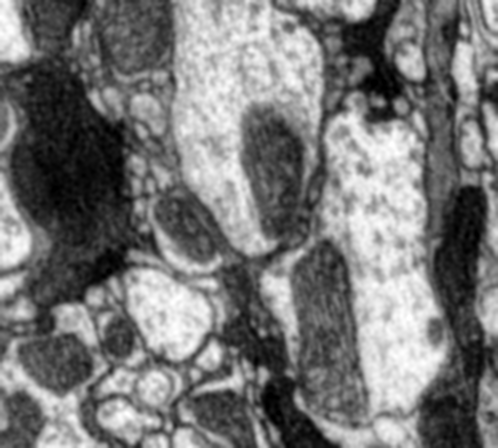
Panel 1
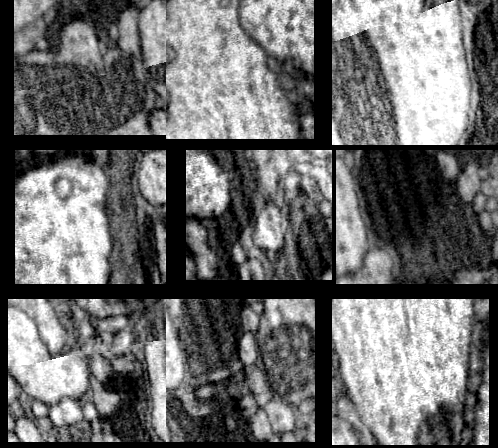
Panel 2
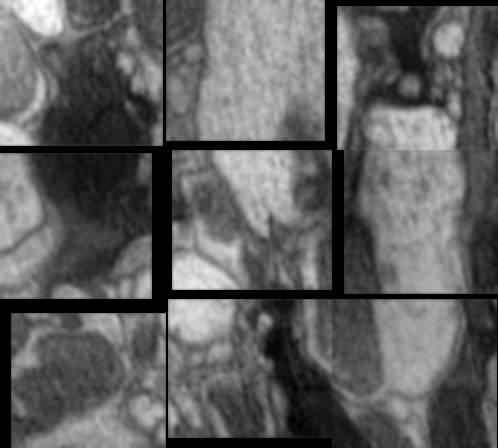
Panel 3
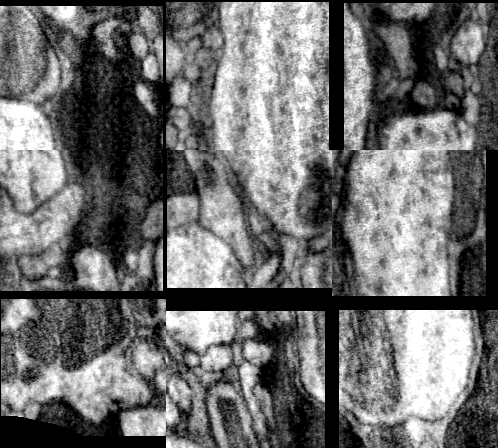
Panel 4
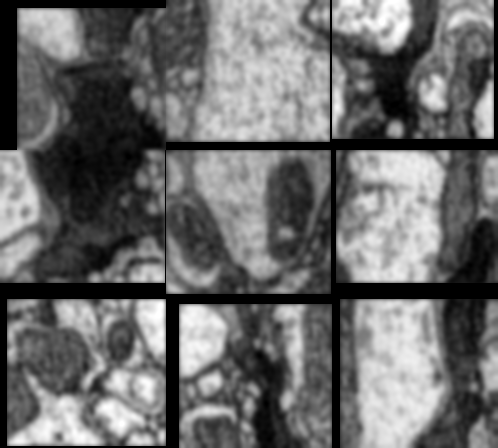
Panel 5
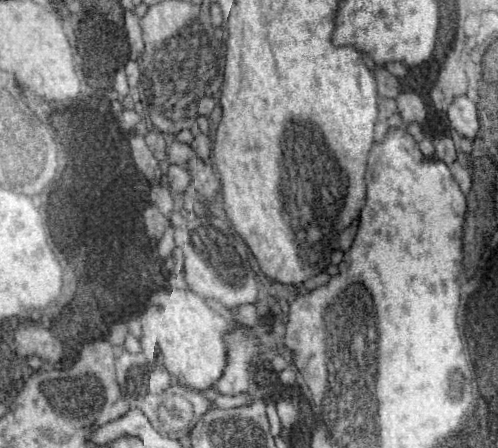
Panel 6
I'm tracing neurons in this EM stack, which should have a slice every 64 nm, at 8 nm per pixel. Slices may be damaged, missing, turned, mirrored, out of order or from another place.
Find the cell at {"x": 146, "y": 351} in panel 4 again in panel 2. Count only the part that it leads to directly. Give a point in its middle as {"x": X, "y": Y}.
{"x": 164, "y": 126}

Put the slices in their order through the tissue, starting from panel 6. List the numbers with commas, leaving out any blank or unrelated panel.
6, 1, 5, 3, 4, 2

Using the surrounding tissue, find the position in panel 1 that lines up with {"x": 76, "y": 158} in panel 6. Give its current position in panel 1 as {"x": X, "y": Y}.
{"x": 35, "y": 119}

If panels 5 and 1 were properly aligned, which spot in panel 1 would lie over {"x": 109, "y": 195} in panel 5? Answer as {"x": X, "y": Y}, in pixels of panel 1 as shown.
{"x": 99, "y": 213}

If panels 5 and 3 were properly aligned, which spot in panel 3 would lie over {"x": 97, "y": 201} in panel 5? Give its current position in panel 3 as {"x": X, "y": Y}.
{"x": 97, "y": 203}

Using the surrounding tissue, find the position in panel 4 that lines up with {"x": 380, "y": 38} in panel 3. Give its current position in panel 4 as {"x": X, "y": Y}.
{"x": 398, "y": 43}

